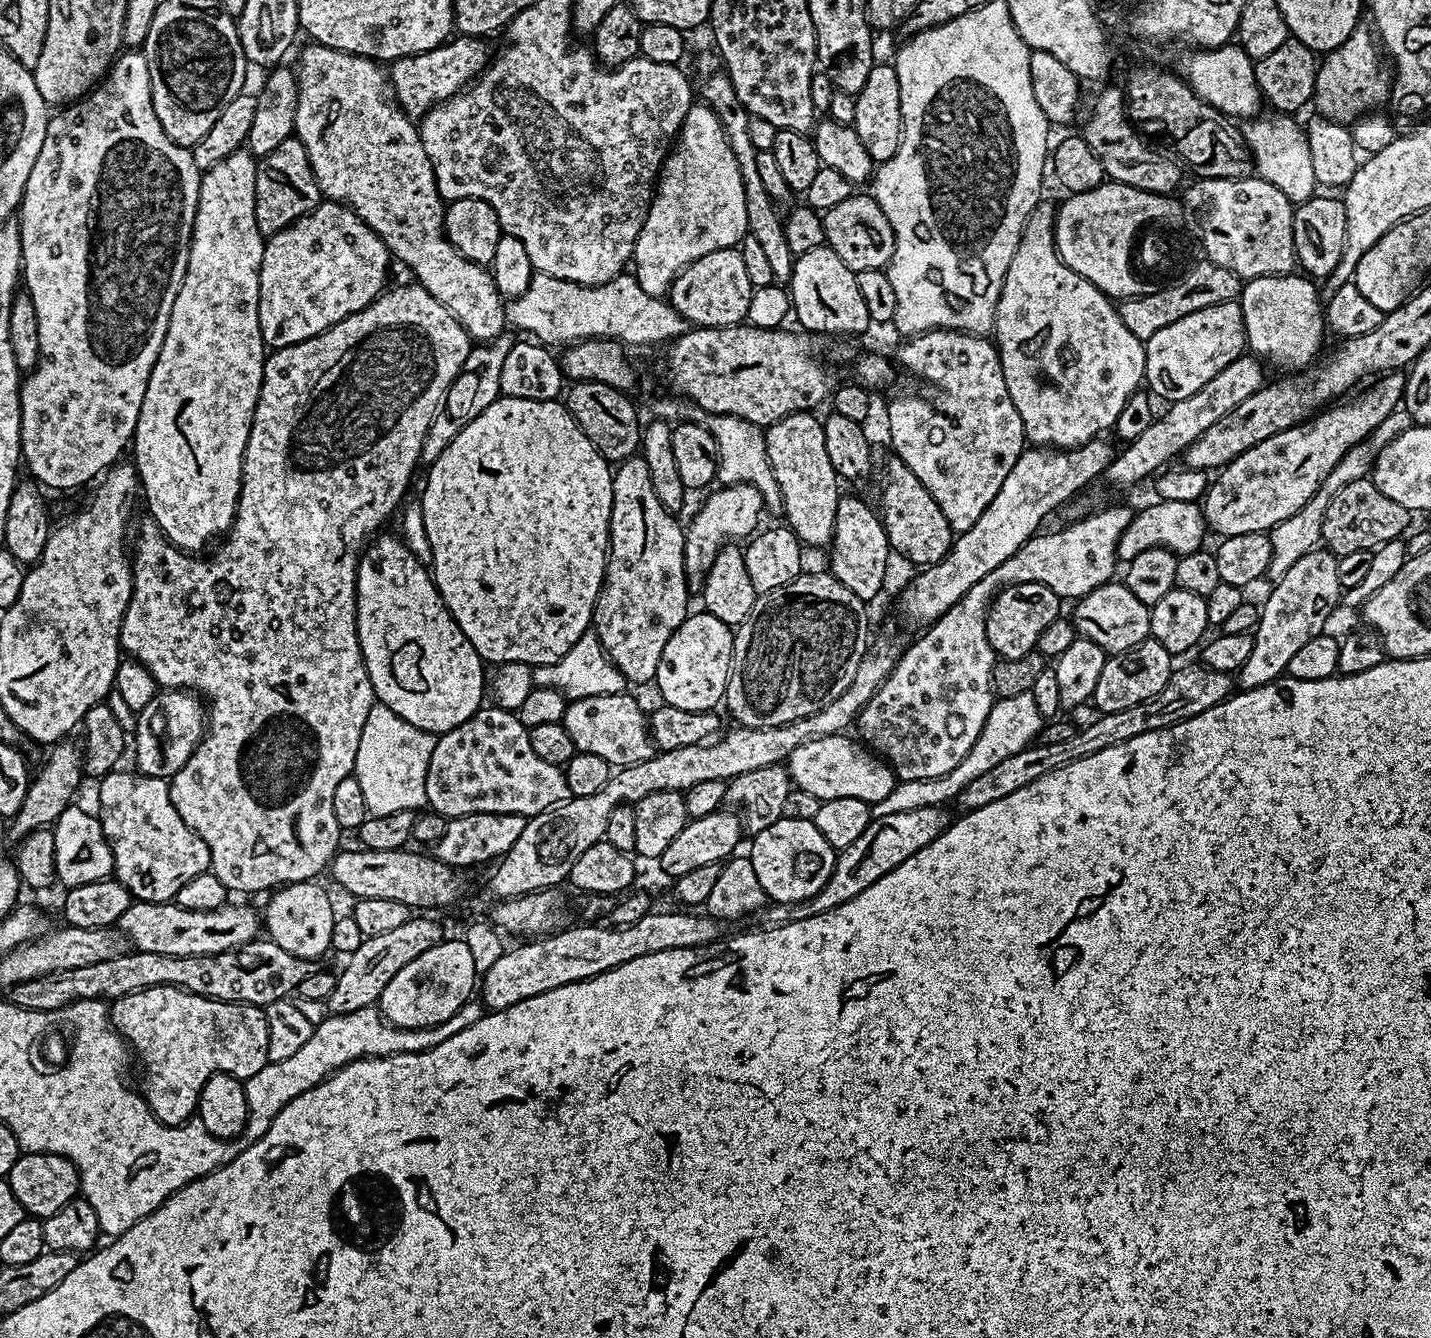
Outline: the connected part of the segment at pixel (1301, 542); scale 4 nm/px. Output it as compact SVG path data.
M1403 406L1390 410L1390 414L1386 414L1383 422L1365 440L1358 442L1348 450L1334 466L1334 470L1330 470L1330 474L1321 482L1320 488L1308 499L1306 506L1302 506L1302 510L1298 510L1290 518L1286 518L1272 529L1270 533L1272 537L1272 561L1268 567L1269 577L1284 576L1286 570L1290 570L1290 566L1294 566L1294 562L1298 562L1298 558L1302 558L1306 553L1313 551L1321 543L1322 518L1326 514L1326 506L1330 502L1330 498L1334 494L1338 494L1338 490L1342 490L1342 486L1346 486L1346 482L1365 479L1371 473L1372 465L1376 462L1376 455L1390 441L1398 438L1398 434L1402 434L1412 427L1414 427L1414 423L1411 415Z

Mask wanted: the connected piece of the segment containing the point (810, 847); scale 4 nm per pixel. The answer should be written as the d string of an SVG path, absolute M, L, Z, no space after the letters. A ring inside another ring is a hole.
M780 819L772 826L767 826L766 830L762 830L761 833L753 835L750 842L752 842L750 859L754 866L754 874L758 874L758 882L762 882L765 897L777 904L797 904L806 898L814 898L818 894L818 890L822 890L822 886L826 886L836 865L837 849L832 848L830 842L826 842L826 838L822 838L822 834L818 834L815 823L811 819Z

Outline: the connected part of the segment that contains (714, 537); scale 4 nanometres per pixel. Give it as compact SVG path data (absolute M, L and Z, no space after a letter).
M726 484L717 489L717 492L707 493L704 505L697 510L692 525L687 525L684 534L684 575L688 577L688 590L692 594L703 593L704 573L712 565L716 553L735 541L732 540L735 536L751 537L761 527L760 515L766 512L762 494L753 484Z

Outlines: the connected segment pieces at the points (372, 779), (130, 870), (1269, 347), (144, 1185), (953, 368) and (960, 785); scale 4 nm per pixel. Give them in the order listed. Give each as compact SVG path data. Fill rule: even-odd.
M373 703L360 731L354 767L356 781L362 788L362 795L366 798L366 806L371 815L394 814L398 810L420 810L427 805L426 770L430 764L430 754L434 754L436 741L437 737L433 733L410 726L410 722L398 718L398 714L391 712L385 704Z
M113 770L99 777L100 812L98 819L106 842L112 851L112 867L114 879L132 895L133 901L145 900L155 904L167 904L175 901L178 890L190 882L190 878L198 878L198 874L209 871L212 867L210 850L202 838L174 810L174 802L168 793L169 781L163 776L146 776L139 771L120 772Z
M1296 275L1259 276L1247 281L1240 289L1239 303L1245 322L1247 347L1261 361L1272 360L1276 368L1303 370L1321 355L1320 343L1326 333L1326 321L1322 296L1320 300L1312 285L1315 283L1307 275Z
M473 998L460 1007L460 1009L458 1009L458 1011L446 1022L442 1022L433 1028L399 1028L398 1026L391 1024L390 1021L384 1019L383 1014L380 1013L379 1007L376 1006L363 1008L362 1010L350 1010L350 1014L338 1014L337 1016L331 1014L325 1015L325 1020L322 1021L321 1024L317 1023L315 1025L313 1033L310 1034L310 1038L303 1043L303 1047L300 1047L299 1051L295 1051L290 1058L281 1061L268 1061L268 1063L262 1066L262 1070L258 1070L258 1074L251 1076L251 1078L245 1083L244 1089L246 1090L246 1098L248 1099L248 1121L246 1122L246 1126L242 1129L240 1135L237 1136L236 1139L220 1140L218 1137L210 1135L206 1130L206 1126L202 1126L199 1119L196 1118L189 1120L186 1124L180 1124L177 1128L171 1128L170 1126L163 1124L163 1122L161 1122L161 1120L159 1120L148 1108L148 1105L142 1102L142 1097L139 1091L137 1091L133 1085L131 1088L130 1085L124 1084L124 1067L127 1066L128 1060L130 1064L130 1049L128 1045L124 1043L122 1037L116 1032L116 1029L112 1026L109 1005L103 1000L79 1000L78 1002L71 1004L68 1008L63 1009L62 1012L62 1016L65 1016L65 1018L68 1019L68 1024L72 1027L72 1040L70 1036L70 1047L68 1049L67 1060L65 1060L63 1064L53 1067L51 1070L41 1070L40 1073L36 1075L36 1094L34 1094L34 1092L28 1092L28 1100L26 1100L26 1104L28 1104L28 1108L36 1114L36 1124L14 1124L14 1126L10 1126L10 1130L24 1152L45 1152L46 1154L61 1156L62 1158L66 1158L76 1167L78 1174L80 1175L80 1192L82 1193L83 1199L88 1200L90 1206L94 1206L94 1214L98 1214L98 1226L100 1227L101 1233L103 1233L105 1237L115 1238L120 1236L126 1230L130 1230L130 1226L134 1226L142 1218L146 1218L155 1208L165 1204L173 1194L178 1190L182 1190L182 1186L186 1186L190 1182L194 1182L198 1178L202 1178L206 1174L210 1174L214 1170L226 1166L234 1158L238 1158L238 1154L242 1150L246 1150L254 1142L258 1142L258 1138L262 1138L262 1134L266 1134L266 1130L270 1130L274 1118L278 1118L280 1111L290 1102L294 1102L294 1098L298 1098L298 1094L302 1094L306 1090L318 1086L324 1079L331 1076L333 1072L338 1071L342 1066L346 1066L355 1060L362 1060L373 1056L397 1056L398 1054L425 1052L434 1046L438 1046L442 1042L446 1042L446 1038L450 1038L454 1034L466 1030L466 1026L478 1022L480 1017L485 1015L485 1012L485 1005L481 1003L479 999Z
M938 328L903 343L899 367L933 384L937 396L933 404L920 396L900 396L889 402L891 451L914 470L918 482L930 490L946 514L953 533L959 534L982 518L982 510L994 502L1006 474L1025 451L1022 414L1006 390L1000 349L987 335Z
M1031 692L1014 694L1014 698L999 698L993 703L990 714L982 726L982 734L970 746L970 754L950 770L942 778L926 778L925 780L901 780L882 798L878 803L871 805L873 817L885 816L886 814L902 814L902 810L918 810L919 808L934 808L944 806L955 801L956 795L966 786L966 782L974 782L978 774L985 770L991 770L1010 758L1010 754L1018 754L1018 750L1029 747L1039 737L1040 729L1046 723L1045 717L1040 715L1038 702L1034 702Z

